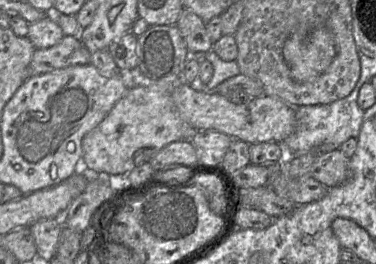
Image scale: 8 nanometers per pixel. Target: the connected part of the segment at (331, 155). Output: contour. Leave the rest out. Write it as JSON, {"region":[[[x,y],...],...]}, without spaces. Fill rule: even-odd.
{"region":[[[339,149],[330,152],[319,152],[310,175],[328,188],[344,183],[350,176],[349,158]]]}

